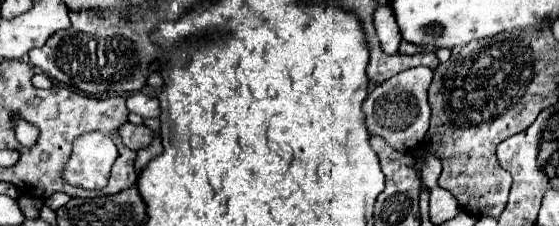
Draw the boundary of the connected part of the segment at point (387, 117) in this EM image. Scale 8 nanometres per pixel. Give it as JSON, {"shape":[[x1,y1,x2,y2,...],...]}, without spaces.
{"shape":[[412,67,374,87,374,91,368,93,366,101,362,103,368,133,384,137,390,147,402,153,412,153,420,149,430,121,430,107,426,95,430,81,432,71,428,67]]}

